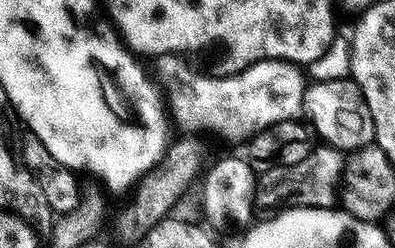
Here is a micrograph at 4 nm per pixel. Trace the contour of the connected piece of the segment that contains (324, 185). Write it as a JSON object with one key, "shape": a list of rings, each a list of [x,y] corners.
{"shape":[[[327,145],[313,146],[310,154],[298,165],[269,167],[259,172],[256,180],[255,206],[264,213],[276,213],[290,207],[330,207],[338,203],[340,174],[344,172],[345,152]]]}

